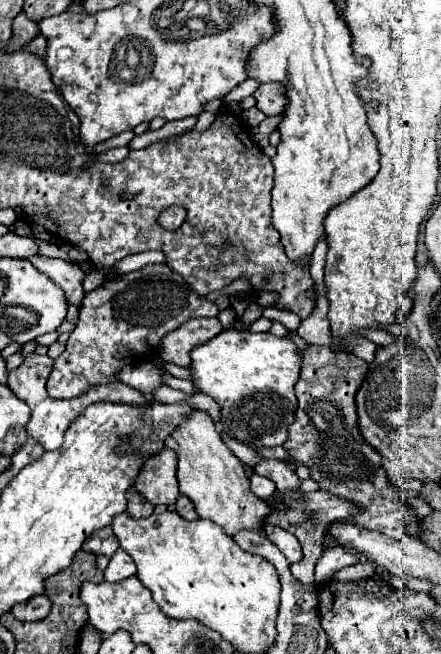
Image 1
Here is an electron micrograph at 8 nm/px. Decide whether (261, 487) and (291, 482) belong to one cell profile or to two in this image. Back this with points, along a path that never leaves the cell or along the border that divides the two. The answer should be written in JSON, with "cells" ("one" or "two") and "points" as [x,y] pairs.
{"cells":"two","points":[[254,473],[257,473],[262,477],[267,477],[269,480],[272,480],[273,484],[276,484],[277,490]]}

